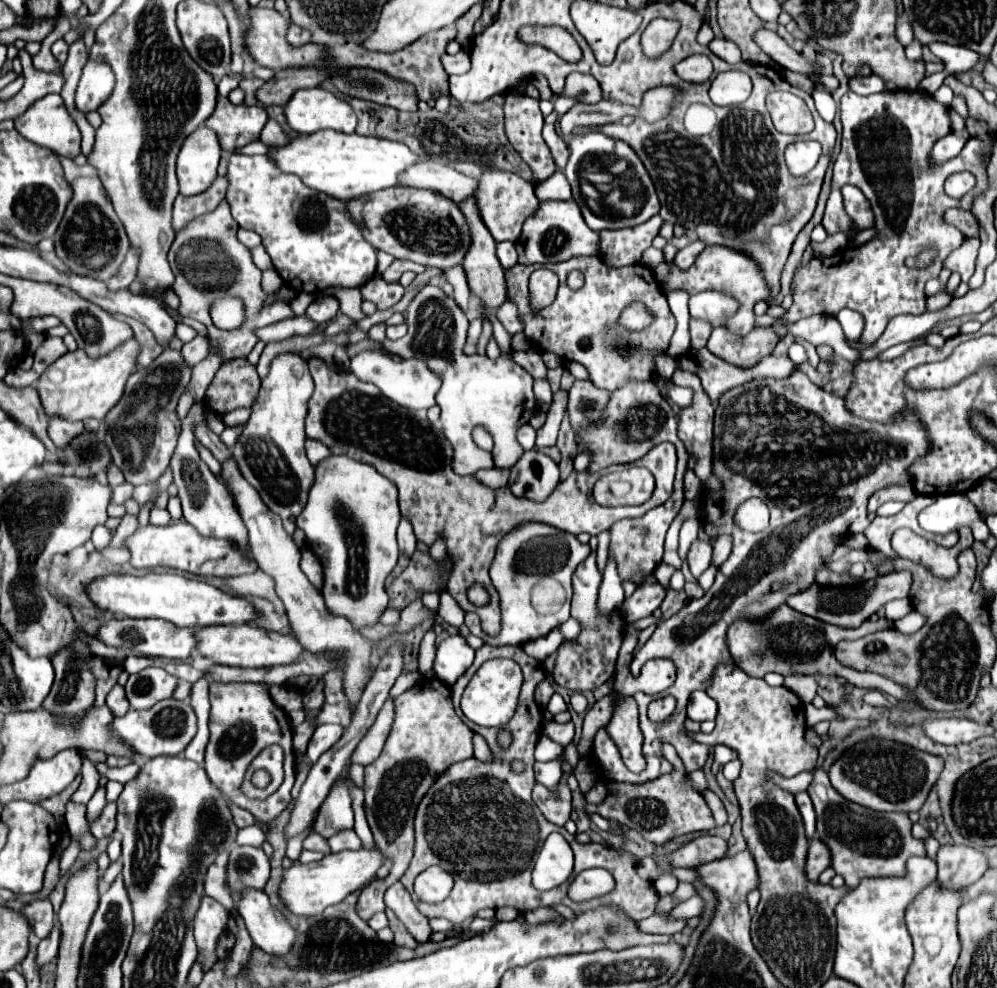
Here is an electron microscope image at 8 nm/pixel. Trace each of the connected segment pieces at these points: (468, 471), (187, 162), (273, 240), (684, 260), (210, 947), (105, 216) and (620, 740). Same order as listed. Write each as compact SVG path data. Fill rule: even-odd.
M425 286L409 304L407 316L409 332L401 340L385 340L383 346L391 354L399 354L401 358L421 358L431 364L433 370L439 370L443 376L441 390L437 394L437 404L441 408L441 426L445 438L453 446L453 472L459 476L471 476L483 468L511 468L523 448L517 446L515 430L511 430L509 416L533 416L537 410L537 400L533 394L533 378L519 364L509 360L507 356L499 356L491 360L487 355L465 355L462 351L467 337L469 320L459 310L453 298L445 296L437 286ZM483 424L487 432L491 432L495 440L493 458L489 452L478 448L473 441L472 432L475 426Z
M207 126L189 134L177 156L177 178L183 196L205 192L217 176L221 158L219 136Z
M231 154L227 166L227 196L231 214L241 228L261 236L275 270L295 292L325 292L329 288L359 288L373 278L377 250L365 240L347 212L347 202L305 186L299 176L279 172L269 156Z
M695 240L693 244L685 246L683 250L677 252L677 256L675 256L675 260L673 260L675 266L679 266L681 270L689 270L705 246L707 246L707 244L705 244L703 240Z
M203 896L201 906L197 910L197 916L193 920L195 930L195 942L197 942L197 962L201 964L203 972L209 972L211 966L219 960L217 958L217 940L221 934L227 932L229 912L219 906L217 900Z
M79 176L71 182L73 198L67 204L67 212L53 236L57 256L69 266L75 274L85 274L97 280L109 280L119 264L123 262L129 240L119 216L113 210L111 200L105 194L105 188L97 176L87 178Z
M615 694L615 712L611 722L607 724L607 732L617 744L625 766L639 774L645 768L645 758L641 754L643 734L639 730L637 720L637 706L633 696L619 696Z

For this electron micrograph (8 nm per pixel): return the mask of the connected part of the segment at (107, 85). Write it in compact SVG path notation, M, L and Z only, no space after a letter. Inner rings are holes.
M87 60L75 94L75 108L81 114L97 110L103 104L103 100L109 98L115 84L115 76L109 70L111 68L105 62Z

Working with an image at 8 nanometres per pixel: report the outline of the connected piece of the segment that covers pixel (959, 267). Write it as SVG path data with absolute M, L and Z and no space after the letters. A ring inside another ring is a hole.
M965 238L965 242L947 256L945 266L951 268L953 272L959 272L963 282L969 282L969 278L973 276L973 270L975 270L979 246L981 246L979 238Z

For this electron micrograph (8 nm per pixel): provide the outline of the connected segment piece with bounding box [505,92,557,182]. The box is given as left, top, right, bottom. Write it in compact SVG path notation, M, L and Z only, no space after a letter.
M507 94L505 98L505 130L507 130L507 138L511 142L511 146L521 152L521 158L531 166L533 176L537 182L549 178L557 166L551 158L551 152L547 148L547 144L541 138L541 128L543 128L543 114L539 110L539 100L529 98L525 94Z

